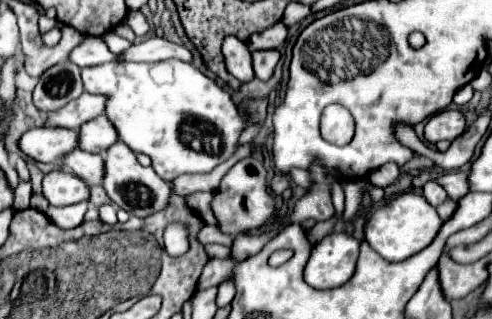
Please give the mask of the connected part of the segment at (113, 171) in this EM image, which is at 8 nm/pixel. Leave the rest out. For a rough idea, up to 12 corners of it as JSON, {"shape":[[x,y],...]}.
{"shape":[[116,142],[102,186],[138,218],[164,210],[172,184]]}

